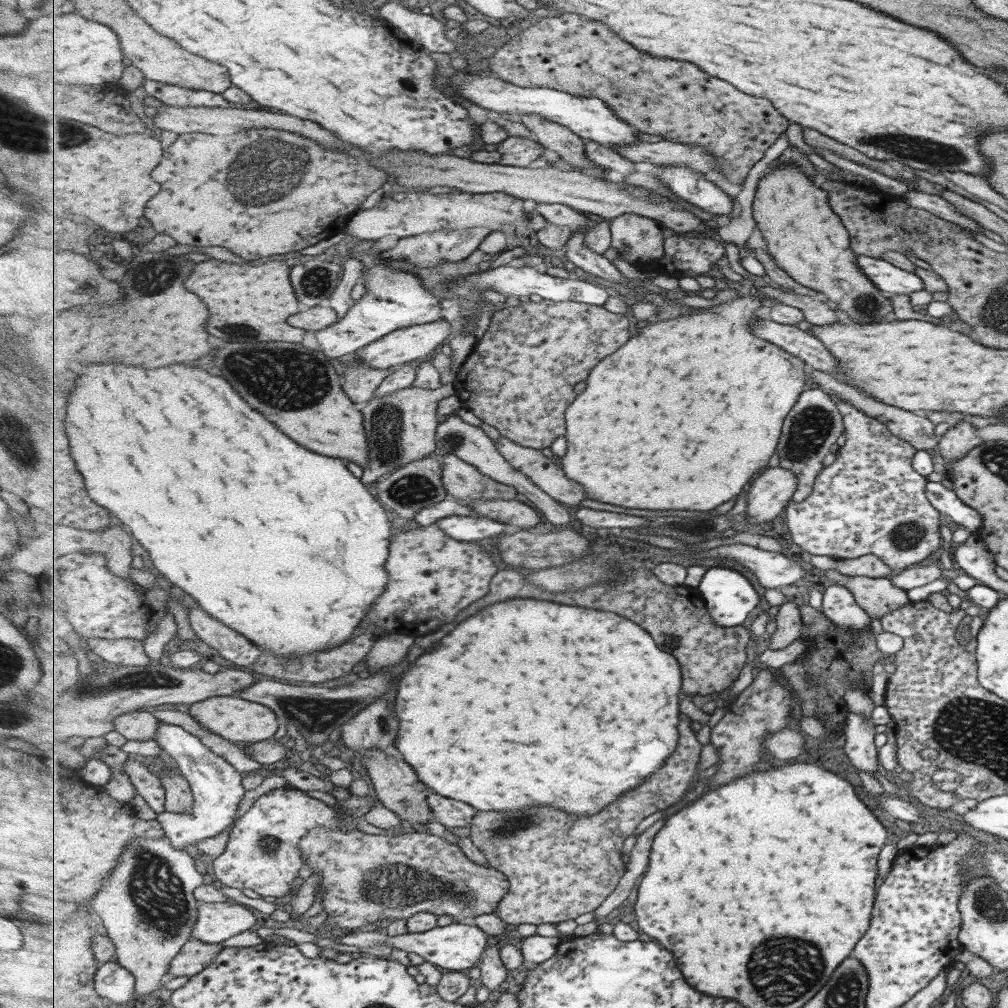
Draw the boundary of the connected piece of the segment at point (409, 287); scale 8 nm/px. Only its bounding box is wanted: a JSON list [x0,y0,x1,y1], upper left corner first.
[315,265,443,359]

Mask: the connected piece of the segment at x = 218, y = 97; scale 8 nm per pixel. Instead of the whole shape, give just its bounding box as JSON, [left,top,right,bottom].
[143,79,233,108]

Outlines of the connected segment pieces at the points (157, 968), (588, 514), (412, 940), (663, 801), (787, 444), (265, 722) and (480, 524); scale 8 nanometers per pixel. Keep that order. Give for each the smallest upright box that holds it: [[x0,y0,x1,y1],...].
[[88,834,204,996],[575,507,647,528],[337,922,487,971],[470,717,703,925],[776,386,842,502],[190,696,279,743],[436,515,505,542]]

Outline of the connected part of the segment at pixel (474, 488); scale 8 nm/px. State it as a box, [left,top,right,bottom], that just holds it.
[442,453,520,503]

